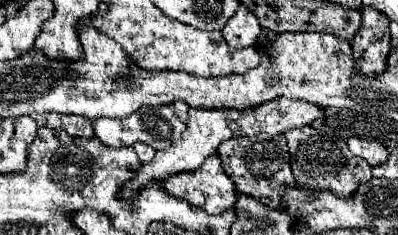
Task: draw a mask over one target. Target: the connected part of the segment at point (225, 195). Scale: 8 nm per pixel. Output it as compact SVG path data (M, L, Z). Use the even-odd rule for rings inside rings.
M211 155L195 173L173 173L163 181L163 187L191 205L203 207L209 215L217 215L235 205L235 185L223 173L219 155Z

